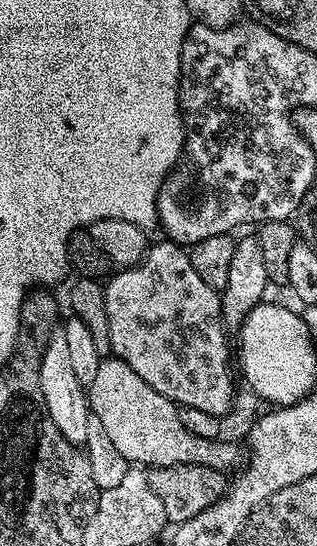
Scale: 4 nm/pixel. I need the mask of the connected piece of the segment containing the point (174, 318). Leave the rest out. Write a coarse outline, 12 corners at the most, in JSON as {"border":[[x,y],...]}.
{"border":[[177,241],[104,286],[110,350],[179,407],[234,402],[222,295]]}

